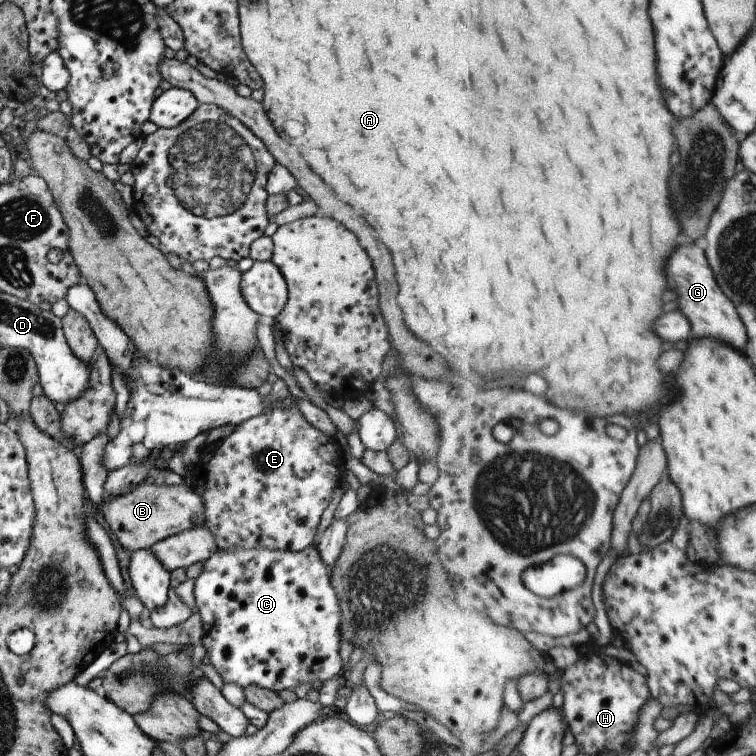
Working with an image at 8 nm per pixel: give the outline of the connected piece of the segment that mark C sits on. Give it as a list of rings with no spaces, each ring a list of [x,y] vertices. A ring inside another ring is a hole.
[[[314,544],[303,548],[297,552],[289,552],[288,550],[265,550],[265,549],[251,549],[251,550],[215,550],[201,566],[201,573],[194,578],[193,582],[193,602],[197,606],[197,612],[201,618],[203,625],[203,636],[200,638],[200,644],[205,648],[207,660],[219,674],[222,682],[233,682],[242,689],[245,686],[259,686],[263,690],[271,690],[271,692],[279,692],[283,688],[293,690],[299,684],[312,683],[313,680],[325,682],[326,680],[336,679],[342,675],[341,658],[339,658],[339,622],[341,622],[341,612],[339,610],[338,600],[336,598],[335,590],[330,584],[329,571],[323,566],[321,558],[319,558]]]

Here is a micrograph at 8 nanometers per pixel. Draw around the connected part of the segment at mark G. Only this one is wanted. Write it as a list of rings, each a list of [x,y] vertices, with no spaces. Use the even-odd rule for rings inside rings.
[[[691,244],[691,246],[681,246],[673,254],[673,258],[667,266],[667,280],[669,280],[671,288],[677,288],[678,309],[691,322],[690,339],[715,338],[715,340],[727,342],[727,344],[735,346],[737,350],[745,352],[750,341],[747,325],[741,320],[738,307],[719,286],[717,275],[707,260],[706,250],[702,250],[697,244]]]

